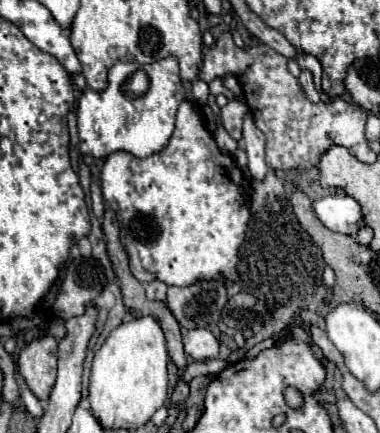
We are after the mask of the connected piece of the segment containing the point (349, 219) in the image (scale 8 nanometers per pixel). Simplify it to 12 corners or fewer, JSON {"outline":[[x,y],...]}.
{"outline":[[324,195],[314,211],[324,227],[356,235],[364,225],[350,195]]}

